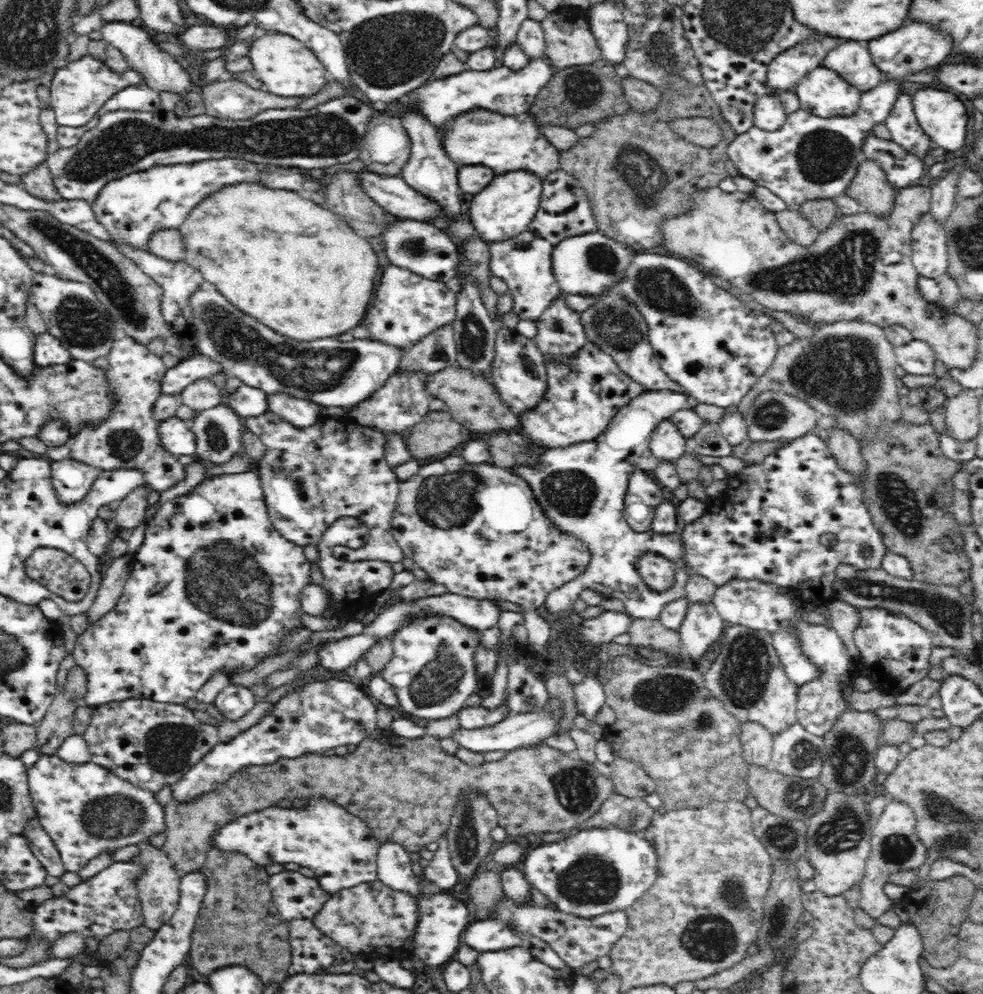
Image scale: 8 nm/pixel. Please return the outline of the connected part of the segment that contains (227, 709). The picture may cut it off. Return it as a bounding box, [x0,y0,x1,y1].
[215,684,257,722]

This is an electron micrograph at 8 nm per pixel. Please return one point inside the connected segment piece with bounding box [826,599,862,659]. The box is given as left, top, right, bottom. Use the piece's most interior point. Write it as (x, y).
(844, 618)

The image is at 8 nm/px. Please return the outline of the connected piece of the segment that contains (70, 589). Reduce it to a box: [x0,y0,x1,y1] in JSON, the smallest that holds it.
[23,548,91,602]

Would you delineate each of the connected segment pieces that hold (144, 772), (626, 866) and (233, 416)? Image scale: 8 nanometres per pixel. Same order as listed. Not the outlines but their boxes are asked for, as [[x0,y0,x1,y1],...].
[[83,699,221,794],[519,825,659,918],[188,404,244,464]]

